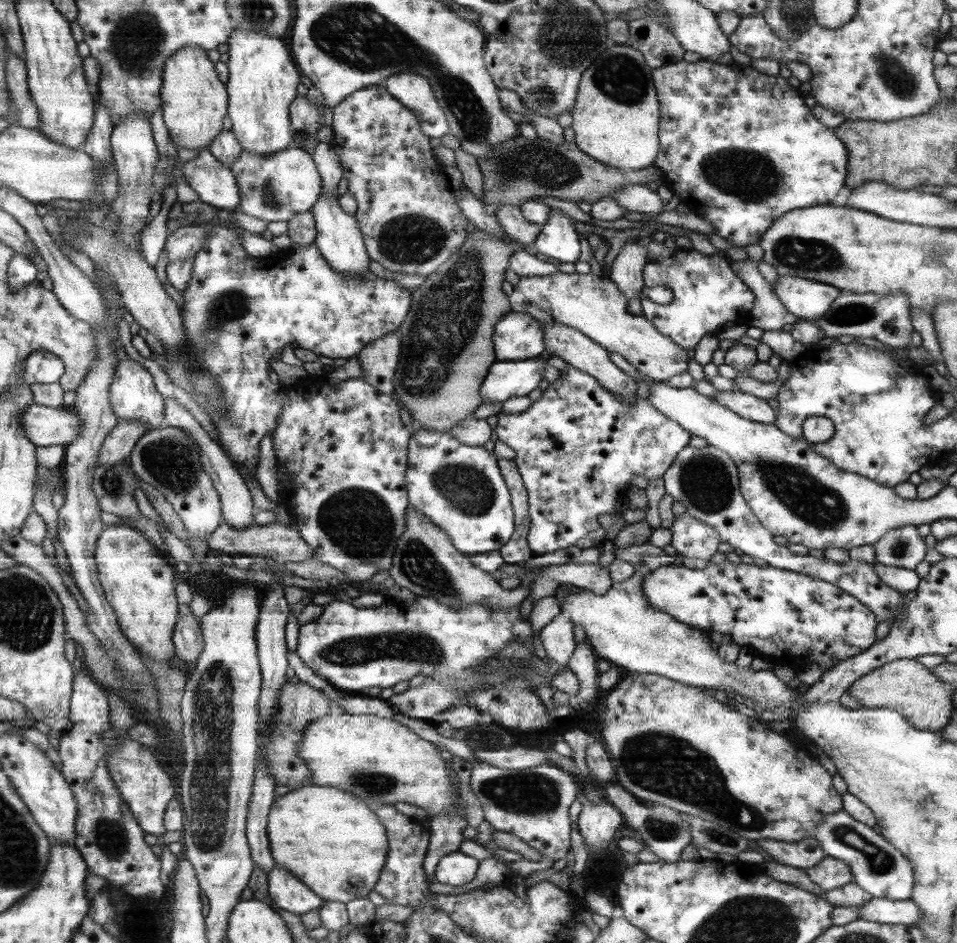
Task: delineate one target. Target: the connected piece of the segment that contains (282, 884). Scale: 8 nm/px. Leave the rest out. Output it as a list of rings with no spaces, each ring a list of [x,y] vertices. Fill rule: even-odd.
[[[274,868],[268,874],[269,894],[272,901],[280,909],[292,914],[306,915],[312,910],[322,908],[325,900],[306,888],[300,880],[296,880],[284,868]]]

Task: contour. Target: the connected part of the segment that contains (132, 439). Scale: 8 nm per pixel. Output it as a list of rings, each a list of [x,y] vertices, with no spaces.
[[[121,420],[121,424],[114,433],[106,439],[105,448],[102,448],[100,466],[116,466],[123,459],[130,457],[135,444],[146,434],[146,426],[138,420]]]

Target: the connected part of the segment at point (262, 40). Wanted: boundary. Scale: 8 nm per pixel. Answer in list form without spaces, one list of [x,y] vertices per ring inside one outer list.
[[[236,28],[229,34],[228,39],[228,68],[229,77],[226,88],[229,89],[229,117],[231,118],[233,128],[232,132],[238,139],[243,149],[267,155],[281,151],[288,147],[292,140],[290,132],[290,121],[292,117],[289,113],[290,103],[296,99],[299,94],[297,88],[300,86],[300,74],[296,70],[296,64],[290,56],[291,50],[286,48],[282,38],[267,35],[266,33],[245,31]]]

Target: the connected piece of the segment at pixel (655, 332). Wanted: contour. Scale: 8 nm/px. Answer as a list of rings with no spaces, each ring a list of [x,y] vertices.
[[[592,272],[520,276],[514,290],[522,292],[526,302],[536,304],[544,312],[550,313],[553,320],[585,333],[590,340],[597,341],[610,353],[621,354],[643,376],[649,376],[656,382],[664,383],[688,368],[688,351],[674,344],[646,317],[628,311],[629,298],[611,278],[599,277]]]

